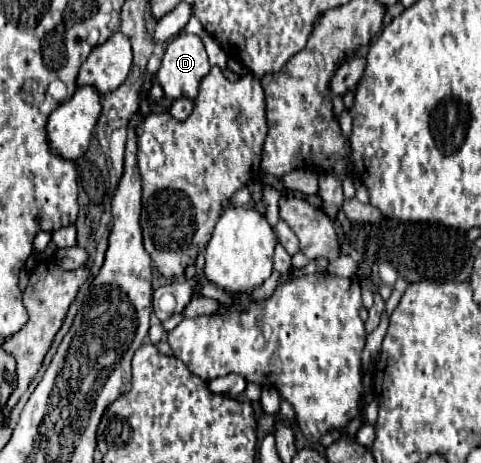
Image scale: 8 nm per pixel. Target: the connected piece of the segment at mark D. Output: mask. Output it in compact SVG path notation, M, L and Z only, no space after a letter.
M179 33L165 47L157 81L169 99L195 99L199 81L209 73L209 69L211 67L201 37Z

